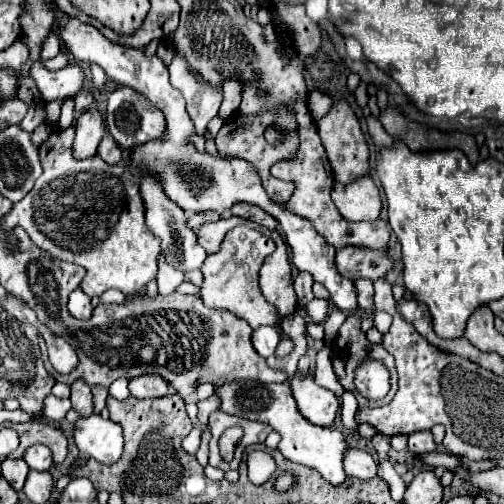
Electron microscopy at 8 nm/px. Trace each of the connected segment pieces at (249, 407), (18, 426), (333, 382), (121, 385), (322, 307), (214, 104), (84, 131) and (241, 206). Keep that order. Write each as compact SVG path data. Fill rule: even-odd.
M245 381L245 383L227 383L215 391L221 397L223 411L231 411L231 415L239 415L245 419L253 417L253 419L259 419L261 423L271 425L281 435L281 443L277 449L289 461L317 469L323 475L323 479L327 479L331 485L341 485L347 479L345 469L343 469L345 453L351 449L351 445L347 443L347 437L339 429L309 423L297 411L297 403L295 403L291 387L287 383L263 385L263 383Z
M31 419L29 423L15 423L11 427L15 427L15 431L19 433L19 439L21 439L17 451L11 457L19 457L19 449L27 449L31 445L43 443L51 449L53 461L63 463L63 459L67 455L67 437L57 427L47 425L45 421L37 421L37 419Z
M327 345L317 353L315 381L317 381L321 387L331 389L335 395L339 395L339 397L343 395L343 387L341 387L341 383L337 381L337 375L335 375L333 365L331 365L331 347L327 347Z
M117 379L115 383L109 385L109 395L123 401L129 397L129 389L127 389L127 379Z
M313 299L307 303L307 311L315 323L323 323L329 315L329 309L331 309L331 303L327 299Z
M175 55L173 63L169 65L171 85L179 89L187 101L187 113L195 125L197 135L205 135L207 123L217 115L219 105L223 101L223 93L217 87L209 87L209 83L201 81L189 69L185 69L185 59Z
M95 109L85 111L75 121L75 141L73 141L73 157L89 159L97 153L97 147L105 135L103 115Z
M235 203L229 211L231 211L231 215L235 215L235 217L249 219L249 221L253 221L253 223L257 223L257 225L267 227L267 229L275 229L275 227L277 227L277 221L275 221L265 209L261 209L261 207L257 207L257 205L251 205L251 203Z

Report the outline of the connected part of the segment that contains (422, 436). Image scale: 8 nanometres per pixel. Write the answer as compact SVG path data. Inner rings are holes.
M419 431L409 435L409 451L411 453L427 453L427 451L437 451L437 445L433 441L431 431Z

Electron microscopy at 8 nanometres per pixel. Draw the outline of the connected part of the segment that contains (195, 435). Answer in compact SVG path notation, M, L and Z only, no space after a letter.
M193 429L193 431L185 437L183 447L185 447L187 453L191 453L191 455L197 453L197 449L199 449L199 441L201 441L201 431L203 431L203 429Z

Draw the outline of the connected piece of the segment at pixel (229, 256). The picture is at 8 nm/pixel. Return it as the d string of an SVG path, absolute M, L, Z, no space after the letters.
M245 225L235 227L227 233L227 237L221 243L219 253L209 255L201 267L203 271L203 287L199 289L199 295L203 303L211 309L231 311L235 317L245 319L251 329L259 329L261 325L271 325L281 329L281 315L277 313L277 307L269 305L259 289L257 273L263 265L263 261L275 251L275 243L271 237L249 229Z

